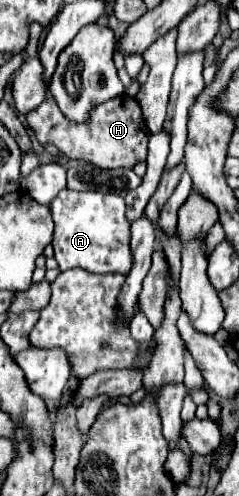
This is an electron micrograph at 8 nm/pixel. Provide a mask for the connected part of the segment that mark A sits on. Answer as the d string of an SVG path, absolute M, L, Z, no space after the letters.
M61 190L49 204L53 216L53 248L59 270L83 268L93 274L129 274L133 256L129 250L129 222L125 218L125 200L115 194Z

